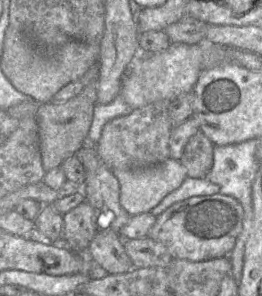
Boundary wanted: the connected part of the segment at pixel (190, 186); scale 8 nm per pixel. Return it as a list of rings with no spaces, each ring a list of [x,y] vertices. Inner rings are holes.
[[[187,176],[182,184],[165,196],[161,202],[150,211],[150,213],[157,217],[174,203],[186,200],[193,196],[212,195],[219,192],[219,185],[210,182],[206,178],[196,179]]]

